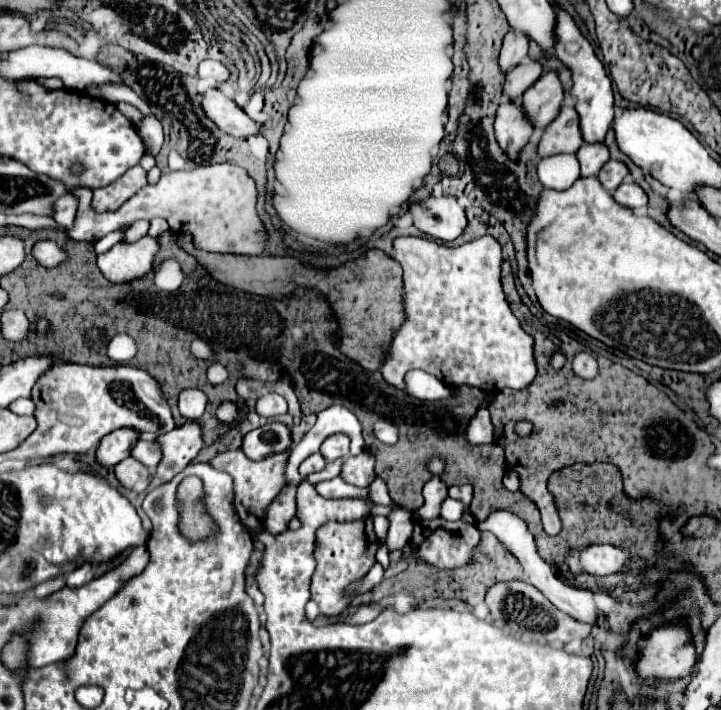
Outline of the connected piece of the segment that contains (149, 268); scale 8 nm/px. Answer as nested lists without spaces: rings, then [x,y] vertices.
[[[143,236],[135,244],[119,242],[109,252],[97,258],[97,264],[113,284],[127,284],[131,280],[141,280],[153,272],[153,262],[159,252],[159,238]]]

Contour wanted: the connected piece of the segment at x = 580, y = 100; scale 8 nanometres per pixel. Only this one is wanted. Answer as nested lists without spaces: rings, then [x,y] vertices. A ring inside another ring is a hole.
[[[553,4],[553,10],[557,14],[557,24],[555,24],[555,56],[569,68],[573,88],[571,96],[575,98],[575,110],[579,112],[581,118],[581,132],[585,142],[603,142],[605,134],[611,126],[613,120],[613,90],[611,90],[611,78],[605,72],[605,66],[599,62],[599,58],[593,52],[593,46],[589,40],[581,34],[577,28],[575,20],[569,16],[567,10],[561,6]]]

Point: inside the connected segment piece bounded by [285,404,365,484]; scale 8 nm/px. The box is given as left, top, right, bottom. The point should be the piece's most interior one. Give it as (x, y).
(337, 418)

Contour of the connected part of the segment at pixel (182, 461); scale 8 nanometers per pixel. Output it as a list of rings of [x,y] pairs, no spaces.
[[[189,420],[183,426],[177,426],[175,430],[159,436],[159,444],[163,448],[163,460],[159,462],[157,474],[153,476],[149,488],[143,494],[139,494],[139,498],[135,502],[135,510],[137,510],[139,518],[143,520],[143,528],[147,532],[151,532],[151,520],[147,518],[147,514],[141,508],[143,498],[147,496],[149,490],[169,482],[175,474],[179,474],[199,454],[199,450],[203,448],[201,434],[203,434],[201,426],[197,422],[193,422],[193,420]]]

